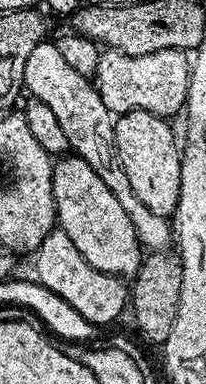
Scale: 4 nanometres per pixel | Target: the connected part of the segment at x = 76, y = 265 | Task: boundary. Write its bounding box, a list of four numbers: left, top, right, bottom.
[33,229,128,325]

